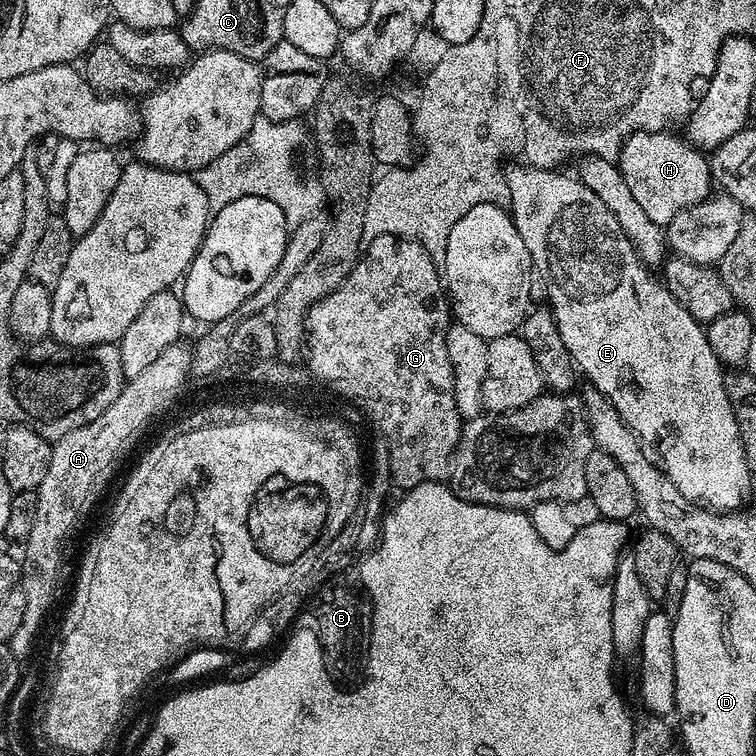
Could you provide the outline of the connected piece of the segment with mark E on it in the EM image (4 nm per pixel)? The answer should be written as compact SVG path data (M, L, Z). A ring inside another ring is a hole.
M519 162L513 165L513 168L509 167L506 172L511 194L510 215L516 223L518 234L522 234L522 242L526 242L526 250L530 254L535 271L539 275L541 272L545 282L548 283L548 296L552 299L550 307L558 322L558 334L562 334L562 342L566 342L566 350L570 350L577 369L583 377L585 374L589 379L591 387L598 389L612 403L612 408L618 410L620 417L637 437L645 438L644 436L652 436L655 432L668 432L668 437L664 440L664 449L661 450L660 456L658 455L658 460L670 482L678 486L678 494L682 494L692 504L701 505L721 514L743 509L745 507L743 504L747 502L748 495L752 492L754 475L747 464L742 438L739 437L739 423L735 420L735 410L731 408L730 398L724 385L726 372L710 346L705 325L692 317L690 310L686 310L686 306L682 306L682 302L678 302L678 298L670 294L663 279L657 273L655 276L652 273L655 271L640 259L636 247L630 242L622 226L618 226L616 215L606 207L606 202L602 202L602 198L598 198L598 194L594 194L594 190L590 190L590 186L586 186L575 175L567 176L564 170L529 168Z

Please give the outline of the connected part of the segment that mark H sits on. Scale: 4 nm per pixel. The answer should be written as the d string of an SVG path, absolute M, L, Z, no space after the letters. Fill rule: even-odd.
M666 130L636 131L624 140L618 157L620 173L638 206L652 222L661 226L668 225L680 210L707 200L712 192L710 186L714 184L707 155L685 139L670 133Z

